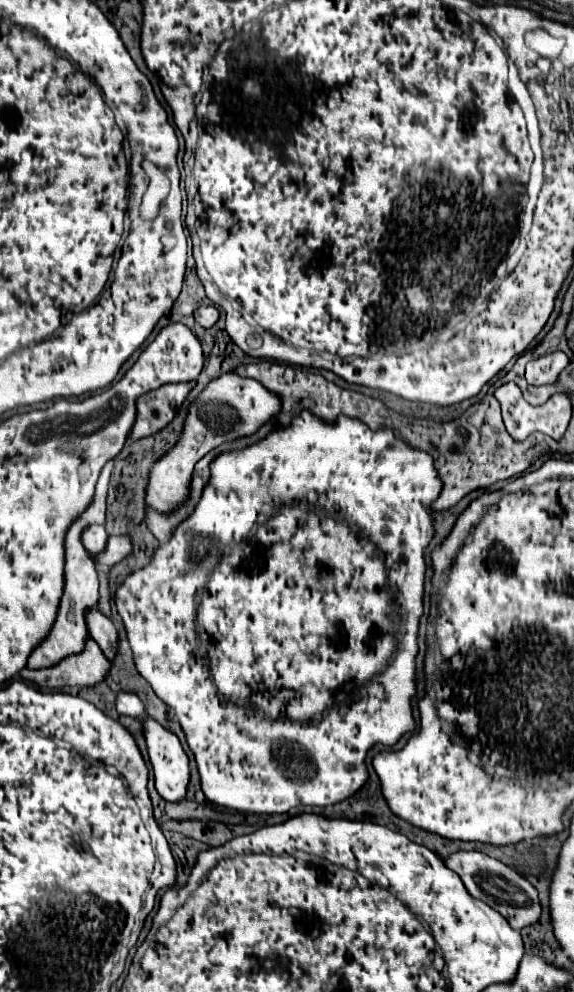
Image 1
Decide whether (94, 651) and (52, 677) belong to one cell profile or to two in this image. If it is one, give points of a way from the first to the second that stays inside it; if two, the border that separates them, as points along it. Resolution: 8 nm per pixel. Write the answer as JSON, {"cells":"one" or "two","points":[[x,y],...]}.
{"cells":"one","points":[[79,676]]}

